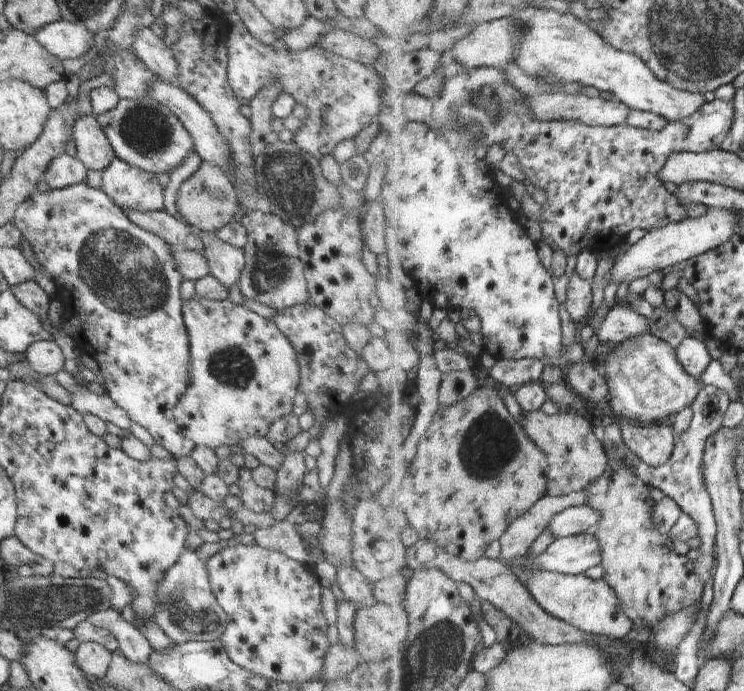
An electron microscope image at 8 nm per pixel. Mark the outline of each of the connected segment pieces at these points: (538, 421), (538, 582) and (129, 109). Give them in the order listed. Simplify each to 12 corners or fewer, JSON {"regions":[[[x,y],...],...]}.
{"regions":[[[584,416],[522,420],[546,452],[548,494],[586,490],[611,468]],[[538,571],[527,585],[550,614],[624,640],[636,628],[605,578]],[[147,94],[97,121],[116,157],[152,174],[195,151],[193,136]]]}

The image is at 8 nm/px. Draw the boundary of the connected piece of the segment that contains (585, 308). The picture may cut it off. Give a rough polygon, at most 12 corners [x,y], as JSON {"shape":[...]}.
{"shape":[[574,272],[567,310],[577,326],[589,320],[594,304],[592,283]]}

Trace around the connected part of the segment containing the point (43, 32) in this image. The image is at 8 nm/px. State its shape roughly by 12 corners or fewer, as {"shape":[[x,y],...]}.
{"shape":[[60,20],[36,40],[60,60],[80,58],[93,35],[79,22]]}

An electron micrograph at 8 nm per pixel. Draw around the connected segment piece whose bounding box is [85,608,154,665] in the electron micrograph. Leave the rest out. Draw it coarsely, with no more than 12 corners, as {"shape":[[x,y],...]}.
{"shape":[[116,609],[87,616],[107,628],[118,650],[137,665],[148,665],[148,639]]}

